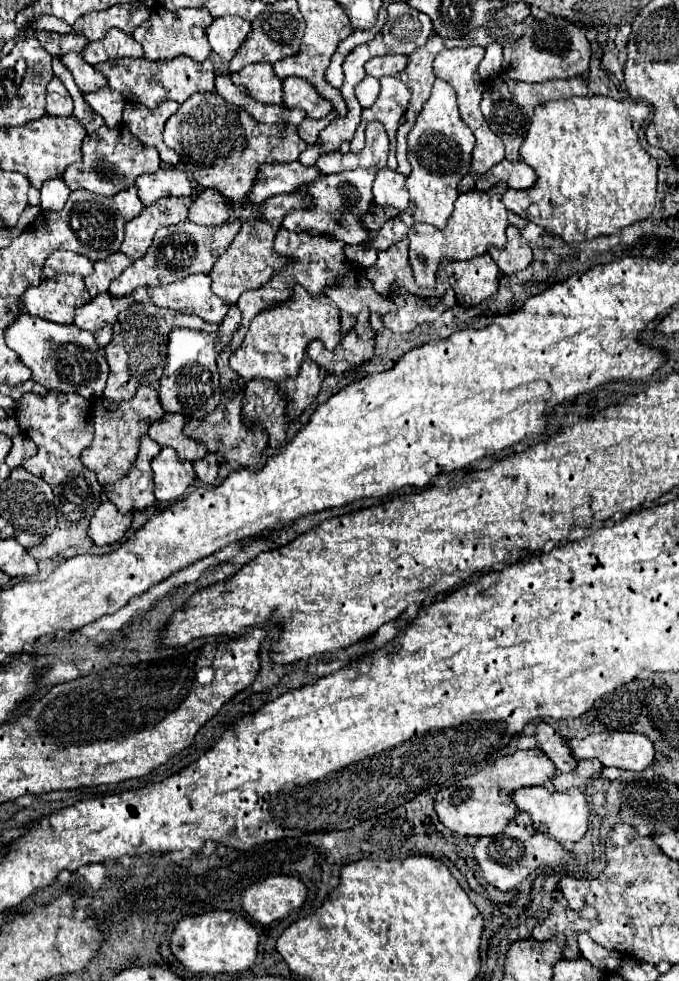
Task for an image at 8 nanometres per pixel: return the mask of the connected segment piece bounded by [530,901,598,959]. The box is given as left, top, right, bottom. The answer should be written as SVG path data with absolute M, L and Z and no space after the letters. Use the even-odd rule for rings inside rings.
M554 901L550 913L544 917L542 923L534 925L530 935L532 935L532 939L542 941L542 939L550 937L552 933L564 933L566 943L562 947L562 955L564 955L564 959L570 959L570 957L580 955L574 933L578 930L588 931L596 923L598 921L594 907L585 906L579 911L573 911L570 907L564 907L558 901Z

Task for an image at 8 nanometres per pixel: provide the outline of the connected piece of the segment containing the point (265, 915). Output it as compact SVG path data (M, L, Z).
M276 874L250 885L242 897L242 909L260 925L270 925L286 917L290 911L302 907L306 899L306 885L294 876Z

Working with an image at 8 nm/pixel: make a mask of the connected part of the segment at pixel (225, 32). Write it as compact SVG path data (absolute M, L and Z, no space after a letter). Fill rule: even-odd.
M216 17L212 25L206 31L206 37L210 41L210 47L214 53L218 53L222 59L230 61L244 43L244 37L250 31L250 21L244 21L240 17Z

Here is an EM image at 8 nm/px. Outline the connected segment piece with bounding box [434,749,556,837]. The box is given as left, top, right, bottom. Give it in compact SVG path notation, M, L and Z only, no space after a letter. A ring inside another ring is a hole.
M540 749L516 751L512 755L496 759L492 765L474 773L472 777L462 779L460 783L440 789L434 797L434 811L440 823L452 833L492 837L496 833L502 833L504 825L508 825L508 821L518 813L508 793L524 785L546 785L552 775L556 775L556 767L552 765L552 761L548 761L548 757L544 757L544 753L540 753Z

